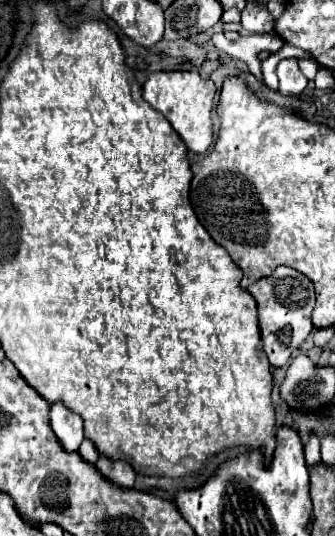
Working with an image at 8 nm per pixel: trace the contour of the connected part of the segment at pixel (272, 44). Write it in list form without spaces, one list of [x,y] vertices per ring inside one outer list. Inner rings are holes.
[[[216,33],[212,37],[212,43],[218,51],[226,53],[228,57],[242,59],[258,79],[262,79],[262,75],[260,75],[260,59],[256,57],[256,53],[260,53],[260,51],[274,53],[284,45],[284,41],[280,41],[274,33],[268,33],[268,35],[248,35],[248,33],[244,33],[240,37],[240,41],[236,41],[236,43],[230,43],[224,37],[224,33]]]

